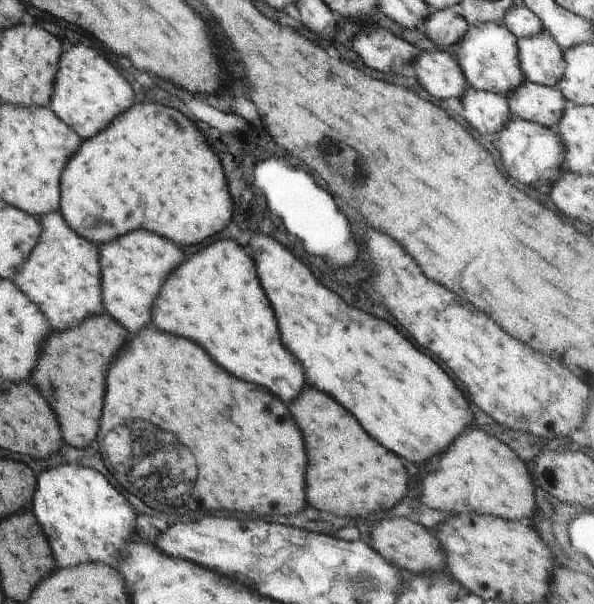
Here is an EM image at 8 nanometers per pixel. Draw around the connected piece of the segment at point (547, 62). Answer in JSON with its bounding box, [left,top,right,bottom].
[517,36,565,88]

